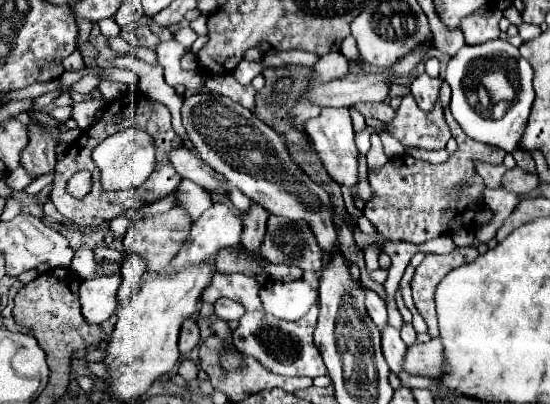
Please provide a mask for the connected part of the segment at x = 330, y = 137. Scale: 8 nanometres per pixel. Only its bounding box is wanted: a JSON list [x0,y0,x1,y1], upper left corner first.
[303,107,365,209]

